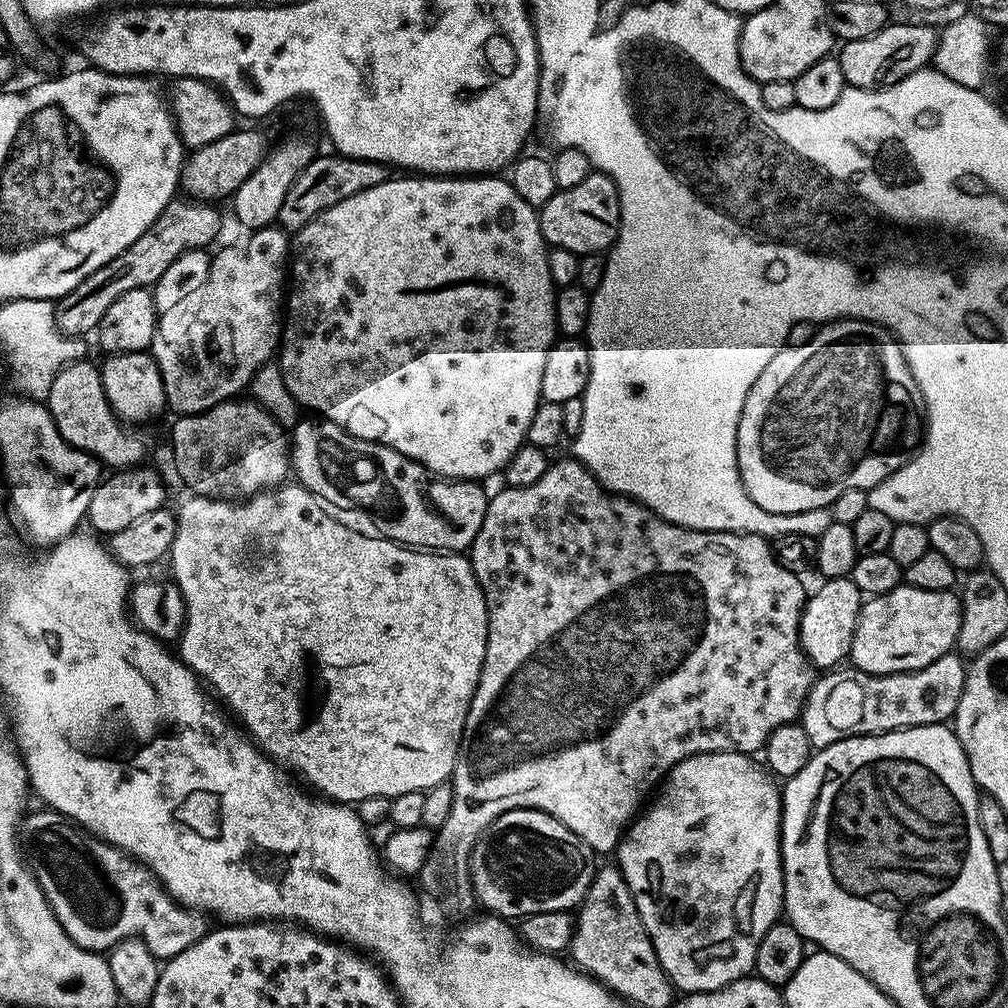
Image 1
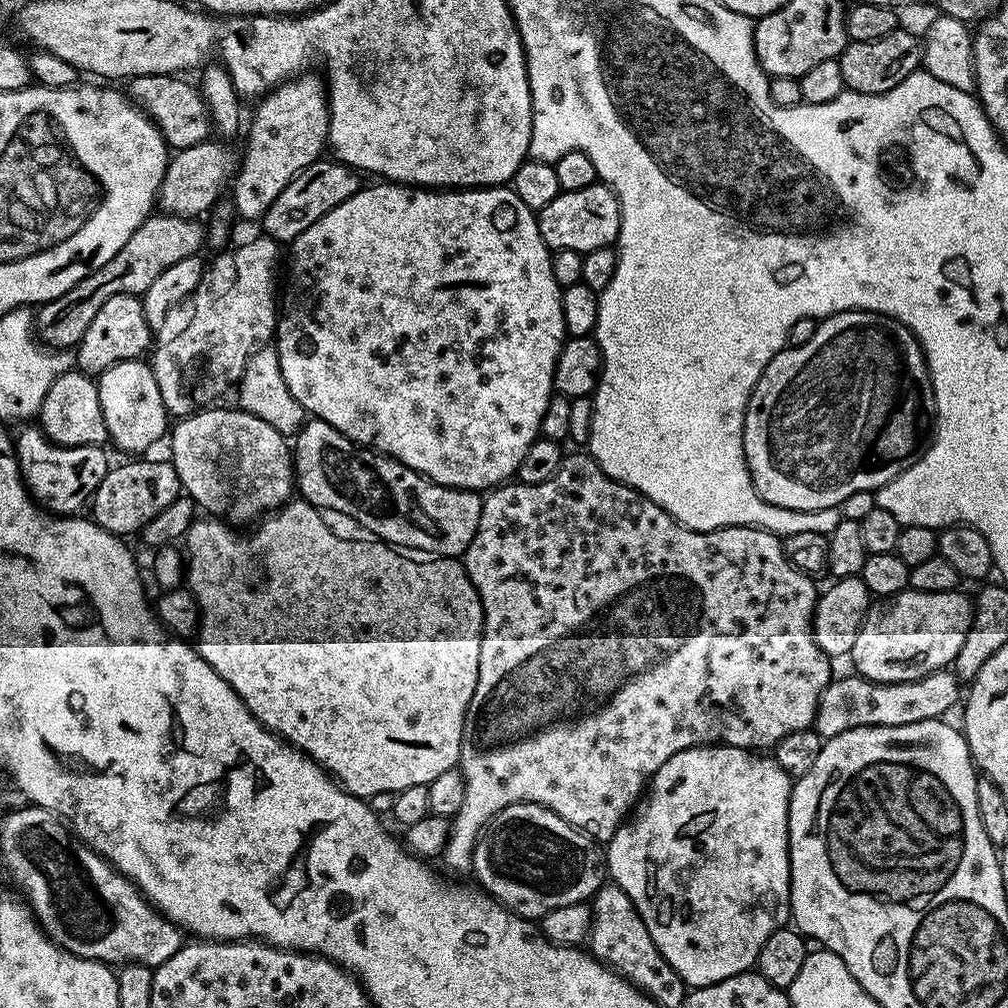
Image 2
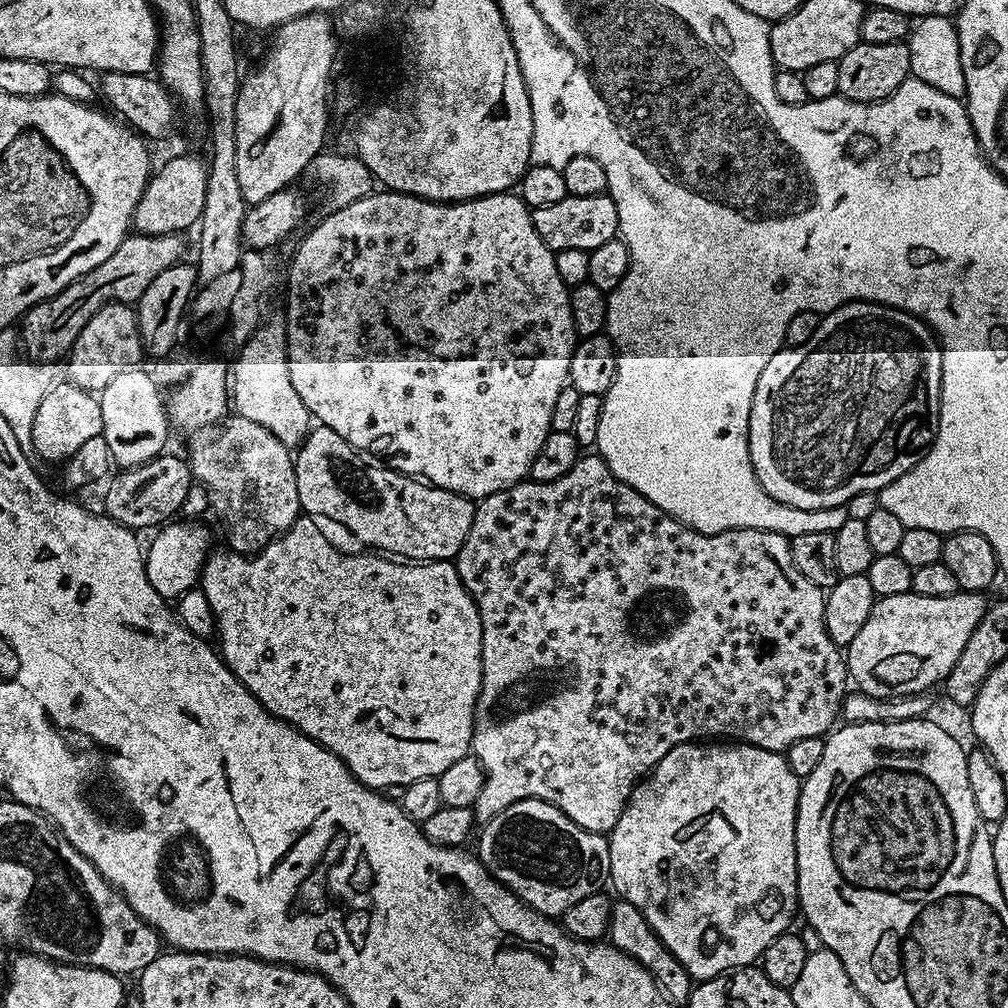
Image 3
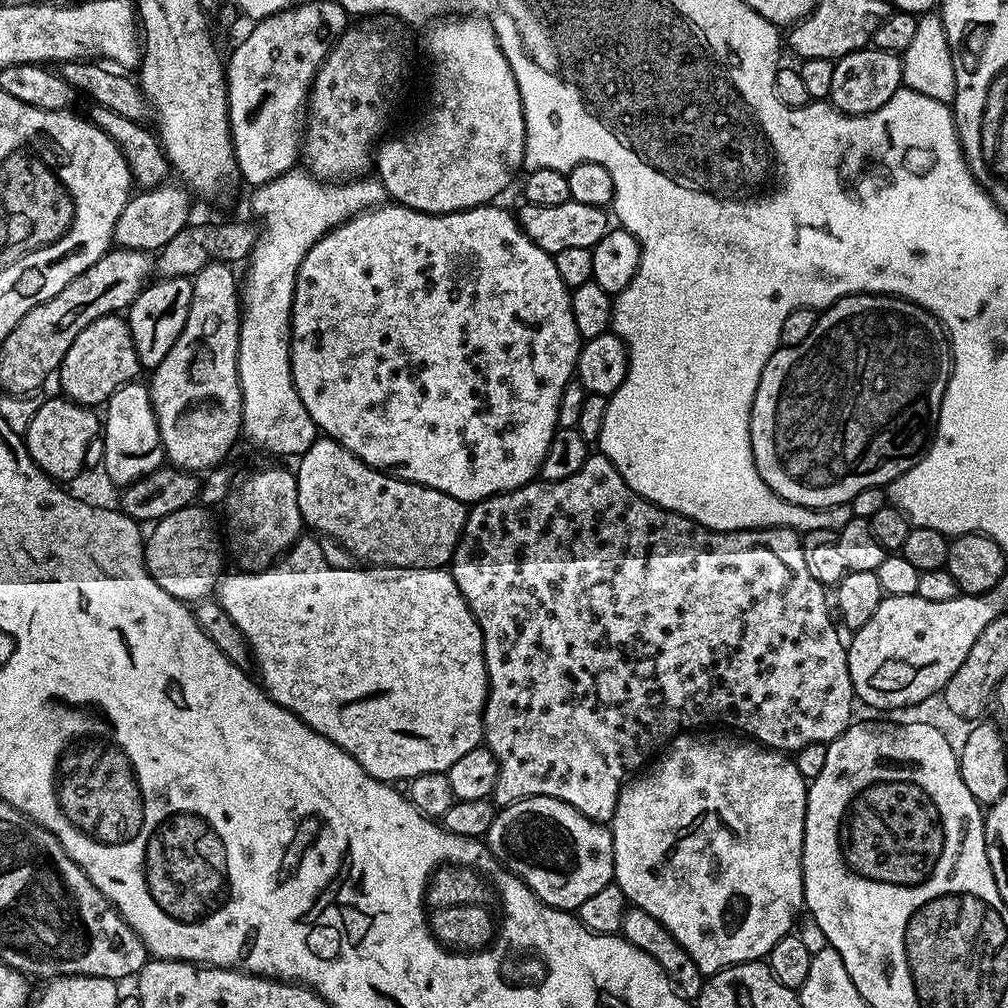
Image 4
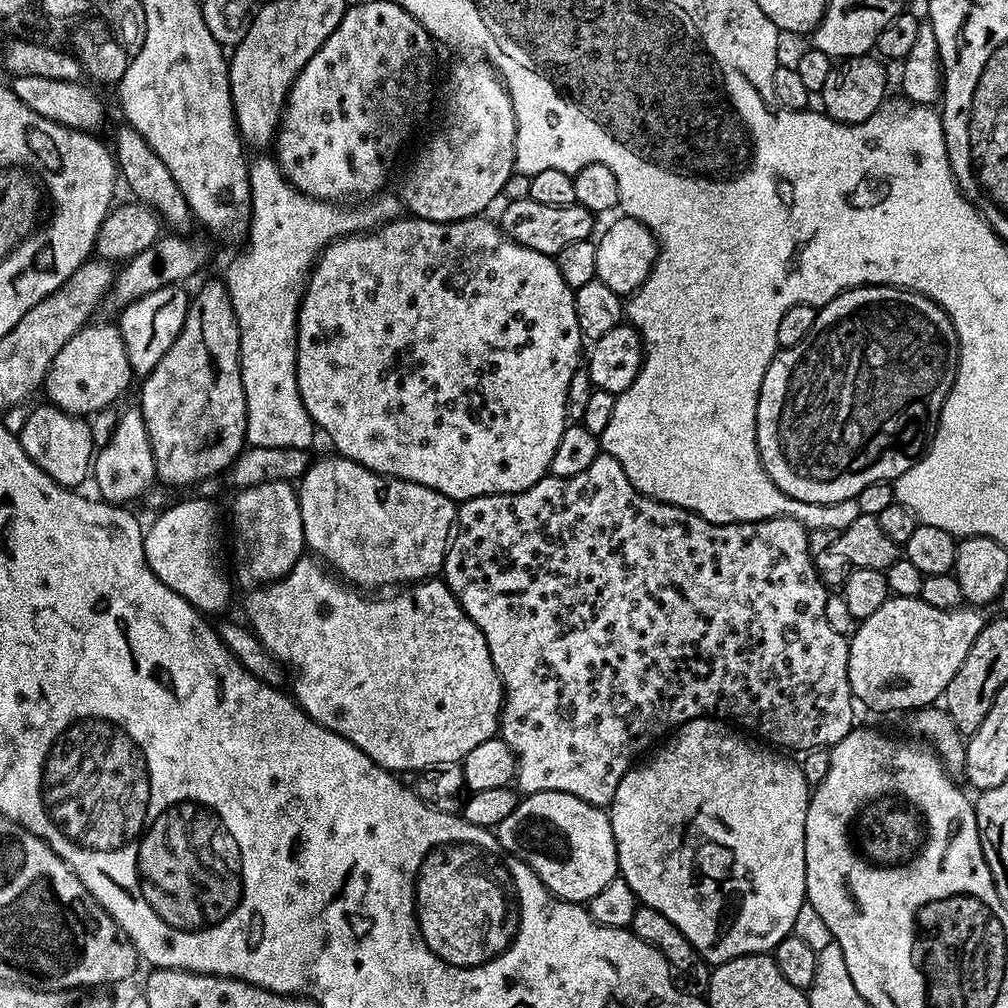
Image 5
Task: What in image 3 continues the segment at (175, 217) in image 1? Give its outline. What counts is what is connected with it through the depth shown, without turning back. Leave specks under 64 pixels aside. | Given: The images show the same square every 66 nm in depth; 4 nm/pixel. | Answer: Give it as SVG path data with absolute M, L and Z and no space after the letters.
M129 234L102 262L102 266L94 266L92 272L79 276L72 284L67 284L58 294L48 300L38 302L33 308L28 309L22 317L18 328L18 336L22 341L29 357L37 362L48 360L63 361L71 352L78 334L82 334L82 326L102 310L102 306L113 302L132 304L139 301L140 295L170 266L181 263L184 256L184 239L180 234L162 234L161 236L141 236Z

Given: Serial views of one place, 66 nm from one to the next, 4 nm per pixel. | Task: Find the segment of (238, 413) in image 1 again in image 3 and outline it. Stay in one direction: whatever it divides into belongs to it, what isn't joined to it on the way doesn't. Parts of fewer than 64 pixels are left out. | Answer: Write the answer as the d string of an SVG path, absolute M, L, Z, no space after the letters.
M236 414L218 425L190 432L188 438L186 460L193 479L207 489L211 511L216 512L220 519L231 522L227 544L231 551L240 555L255 555L299 519L302 509L298 498L295 459L291 449L270 430Z

